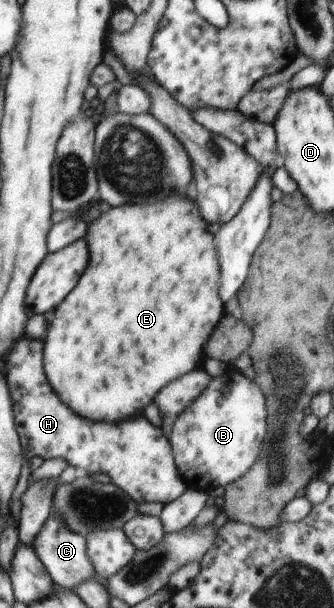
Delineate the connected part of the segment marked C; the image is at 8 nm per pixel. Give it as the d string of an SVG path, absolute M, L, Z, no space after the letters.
M53 514L47 519L43 528L33 541L35 552L50 572L55 584L75 590L78 584L94 576L94 565L87 552L87 539L81 533L70 529L64 518Z

